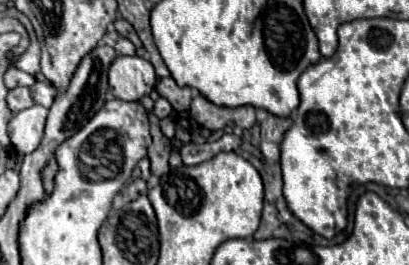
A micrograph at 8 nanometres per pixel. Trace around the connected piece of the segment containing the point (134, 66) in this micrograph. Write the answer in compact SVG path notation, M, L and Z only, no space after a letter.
M117 56L109 68L109 90L119 100L141 100L155 82L153 64L141 56Z

